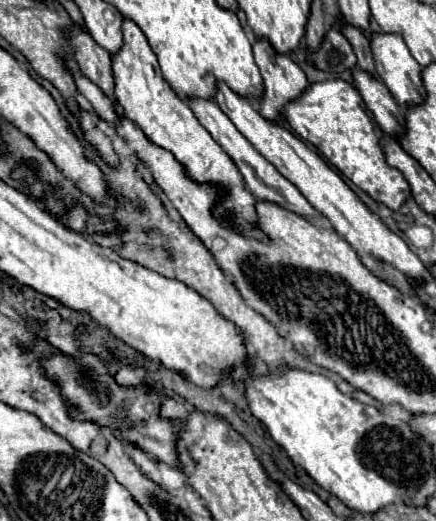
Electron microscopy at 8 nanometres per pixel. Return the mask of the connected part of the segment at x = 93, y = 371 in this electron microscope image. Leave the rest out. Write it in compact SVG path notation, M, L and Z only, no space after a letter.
M54 353L50 359L44 361L44 369L50 379L58 381L60 391L66 397L66 401L80 409L80 413L74 415L76 419L90 419L90 421L96 421L98 425L108 425L114 431L118 431L122 439L128 439L140 449L144 449L150 457L160 459L168 463L170 467L178 467L174 443L178 439L182 423L164 421L158 417L158 407L160 407L158 393L154 391L144 393L144 387L142 389L140 387L138 389L118 387L108 367L96 355L86 355L84 359L78 361L70 355Z

